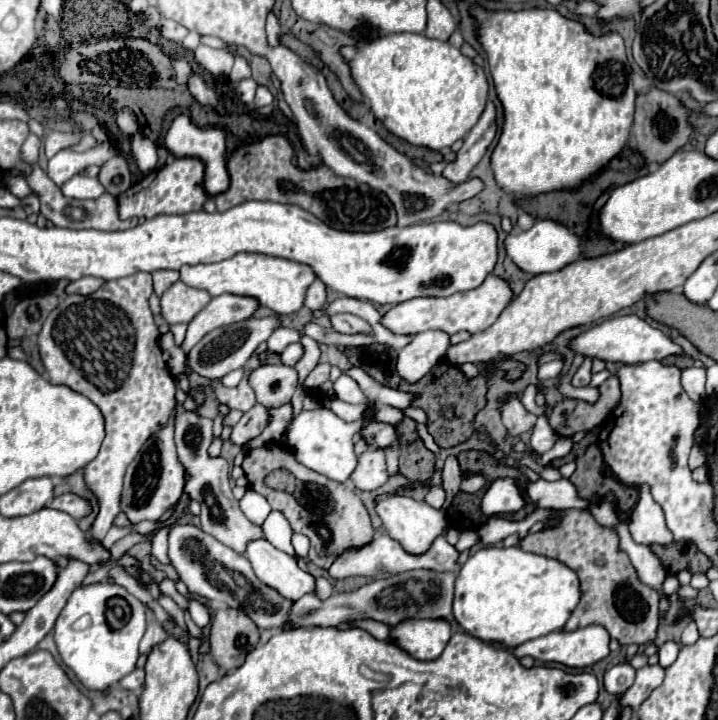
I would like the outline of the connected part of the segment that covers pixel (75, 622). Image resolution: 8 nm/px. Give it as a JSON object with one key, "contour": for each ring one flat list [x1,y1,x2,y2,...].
{"contour":[[109,581,77,587,71,593,63,611,59,613,59,619,55,621,55,627,53,627,53,637,63,663,69,669,73,669,73,673,85,687,95,691,107,691,113,683,117,683,121,677,125,677,127,673,135,669,135,663,139,657,139,641,143,633,145,633,145,605,137,597,127,593,121,585,109,583]]}

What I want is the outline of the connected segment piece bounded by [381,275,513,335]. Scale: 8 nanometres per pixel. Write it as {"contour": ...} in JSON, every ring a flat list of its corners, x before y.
{"contour":[[487,275,487,279,471,291,455,293,449,297,419,297,419,299,397,303,385,315,381,315,381,325,395,335,415,335,427,329,439,329,439,331,445,331,447,335,455,335,459,331,481,333,495,323,495,319,511,303,511,299,513,299,513,293,507,281,495,275]]}

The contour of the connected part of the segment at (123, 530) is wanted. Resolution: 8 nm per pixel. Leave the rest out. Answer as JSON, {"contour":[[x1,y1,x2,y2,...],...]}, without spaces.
{"contour":[[132,525,131,527,118,527,118,526,113,526,105,536,105,538,102,541,103,546,106,549,110,549,110,547,119,539,123,538,127,534,131,532,136,532,137,531,131,531,135,525]]}

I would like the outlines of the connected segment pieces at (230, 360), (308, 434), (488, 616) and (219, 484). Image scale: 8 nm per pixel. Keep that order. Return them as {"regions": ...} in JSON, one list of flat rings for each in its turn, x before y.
{"regions":[[[269,315,269,317,251,317,239,323,231,323,227,327,219,327,215,331,211,331,209,335,205,335,189,353,189,367,193,371,197,371,203,377,209,377,213,381,221,379,225,373,245,367,245,363,249,361,249,357,253,355,253,351,257,349,257,345,261,341,267,341,269,335,281,327,281,319,277,315]],[[321,407,315,411,301,411,301,415,297,415,287,431,287,445,293,449,295,457,299,463,303,463,305,467,345,483,351,473,357,467,357,455,353,451,353,433,357,433,361,429,363,423,355,421,355,423,347,423,343,419,339,419,331,409]],[[483,547,469,555,467,563,457,571,453,615,461,629,481,641,493,641,499,647,517,647,525,641,559,631,577,607,581,597,579,579,575,571,555,559,547,559,535,553,527,553,521,547]],[[183,411,175,419,175,445,177,445,179,461,191,473,191,479,185,483,185,493,191,499,201,503,201,513,199,513,201,529,243,555,245,549,247,549,247,543,255,541,255,539,261,539,263,531,261,531,259,525,251,523,243,515,243,511,239,509,239,503,231,493,227,461,221,459,221,457,213,459,213,457,207,455,207,447,213,441,213,431,211,429,213,429,211,419,199,417,197,413,191,413,191,411]]]}

